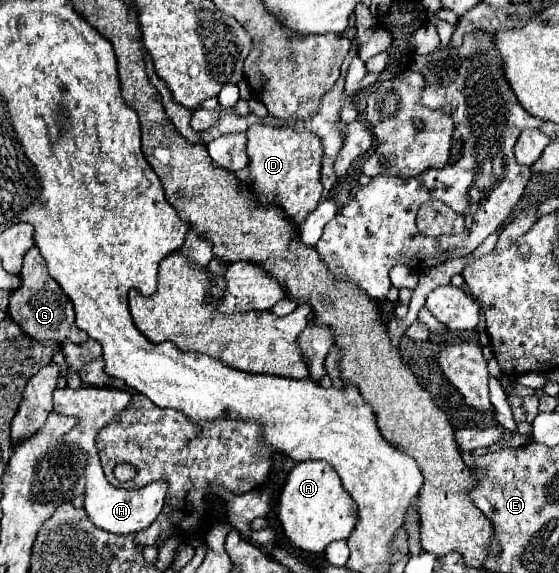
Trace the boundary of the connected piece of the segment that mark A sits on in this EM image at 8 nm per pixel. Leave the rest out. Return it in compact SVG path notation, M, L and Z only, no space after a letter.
M298 462L286 478L276 504L276 518L286 538L306 550L320 554L334 540L346 540L356 526L358 510L346 490L342 490L340 476L326 466L326 462Z

